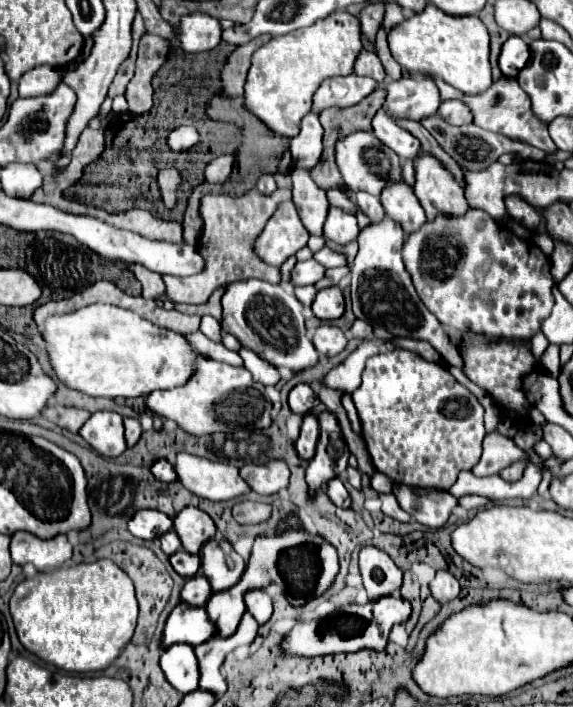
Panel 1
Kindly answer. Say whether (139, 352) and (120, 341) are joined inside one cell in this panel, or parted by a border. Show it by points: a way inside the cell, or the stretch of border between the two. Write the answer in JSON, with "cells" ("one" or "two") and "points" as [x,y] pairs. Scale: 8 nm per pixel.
{"cells":"one","points":[[130,348]]}

